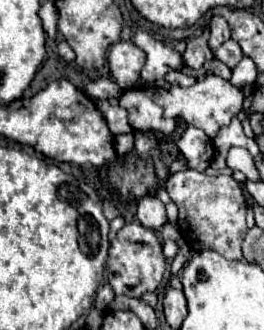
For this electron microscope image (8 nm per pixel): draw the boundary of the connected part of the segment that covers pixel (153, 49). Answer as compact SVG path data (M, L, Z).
M137 32L137 36L133 38L133 42L147 56L145 66L141 70L141 78L147 80L147 82L161 80L169 70L181 70L185 66L183 54L179 54L177 50L173 50L173 48L165 46L163 42L151 38L145 32Z

